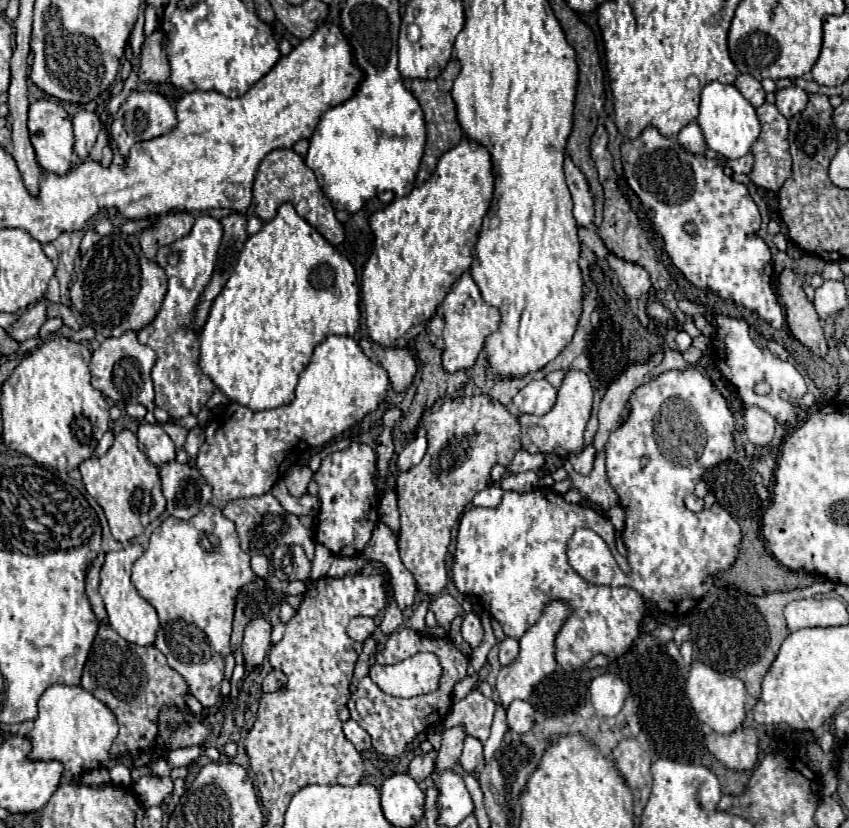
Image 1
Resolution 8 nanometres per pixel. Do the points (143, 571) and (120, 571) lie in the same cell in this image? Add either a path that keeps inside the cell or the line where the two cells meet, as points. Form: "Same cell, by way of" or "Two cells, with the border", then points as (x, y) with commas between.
Two cells, with the border (144, 549), (144, 553), (136, 560), (132, 568), (131, 579), (138, 594), (152, 604), (158, 613), (160, 629), (154, 645)

